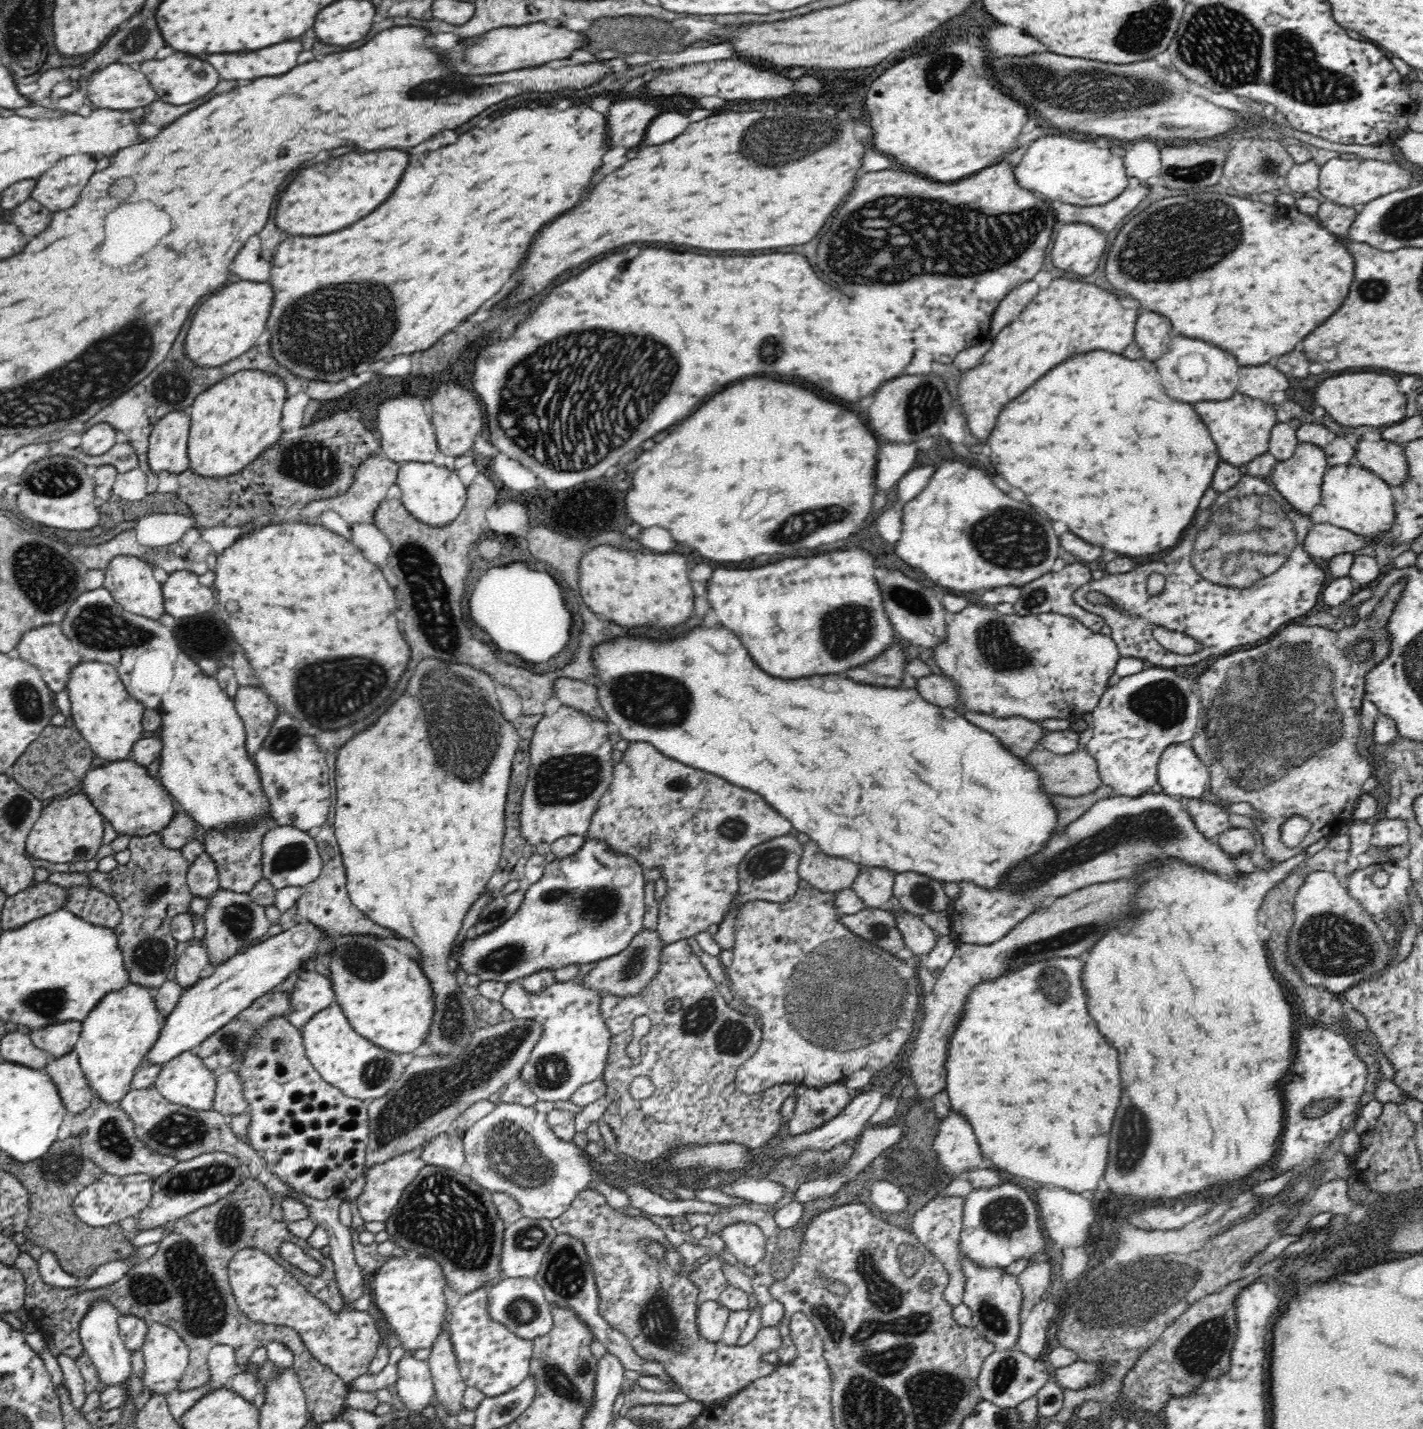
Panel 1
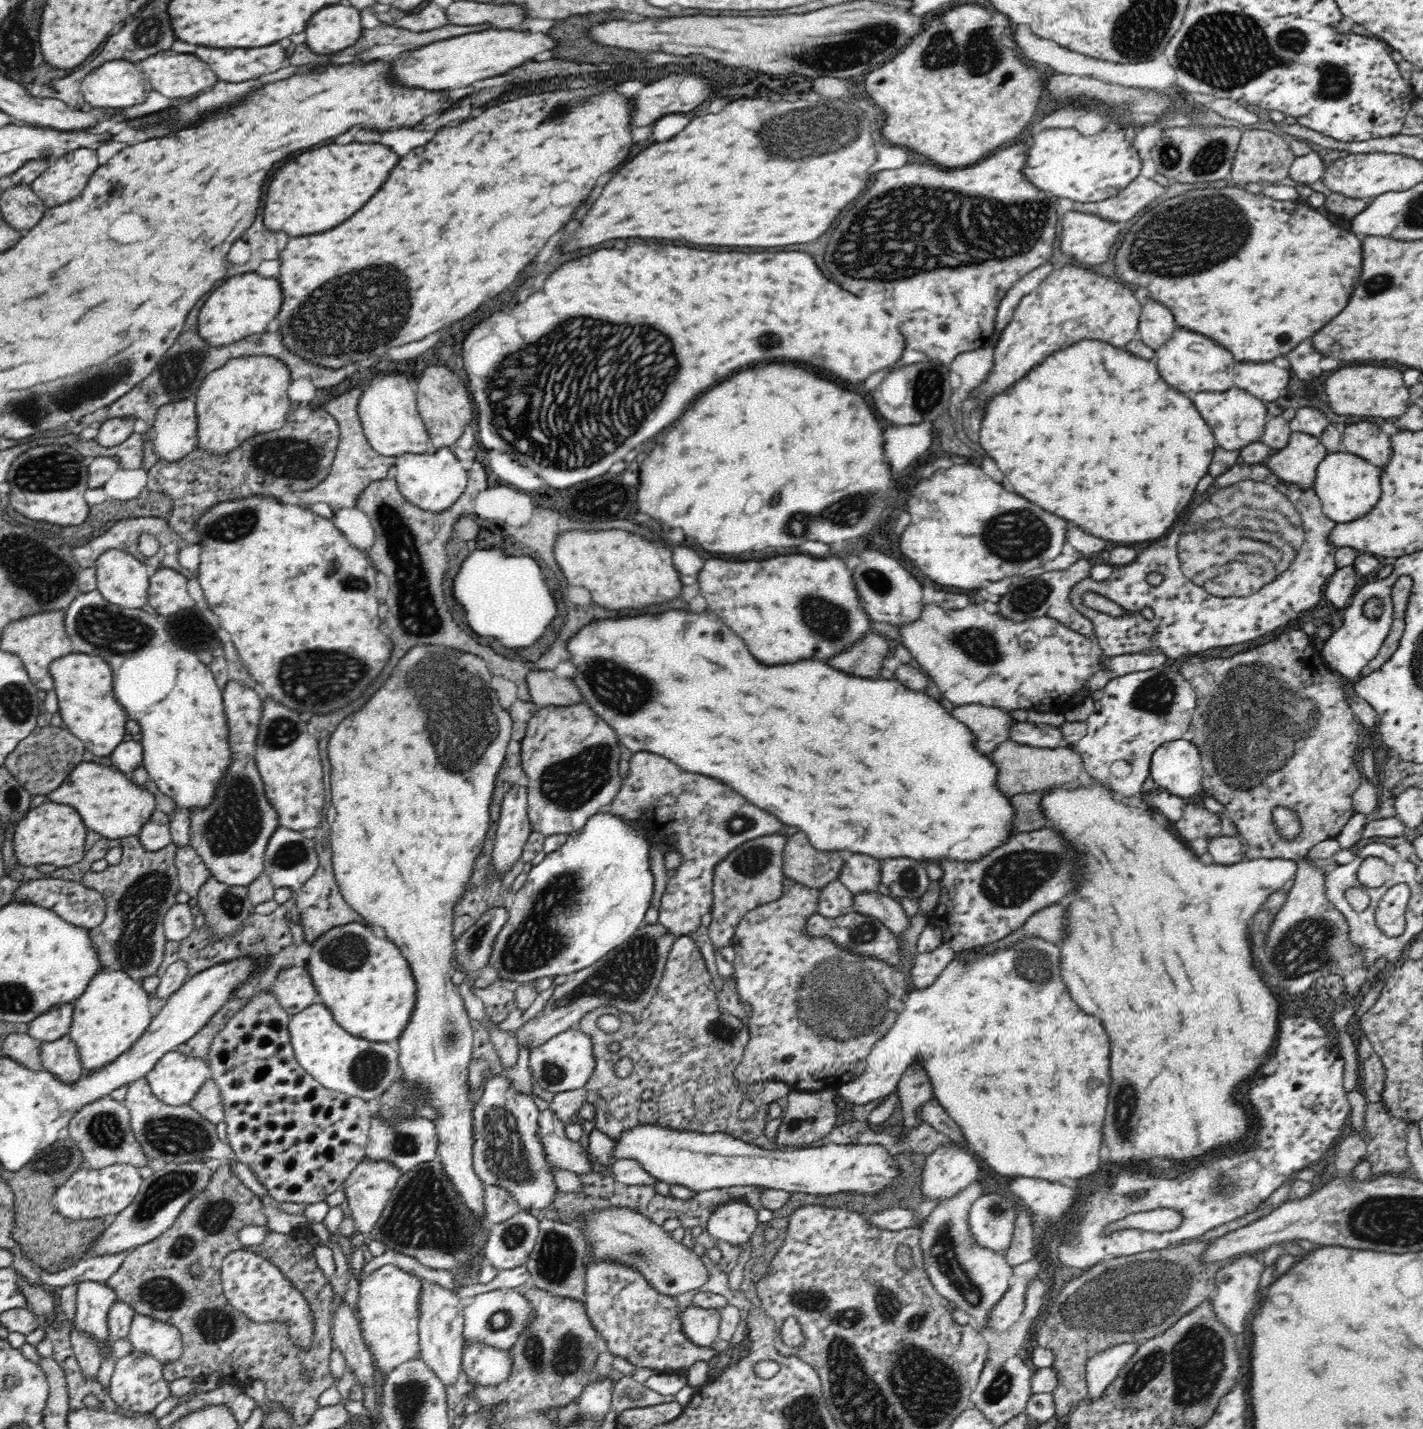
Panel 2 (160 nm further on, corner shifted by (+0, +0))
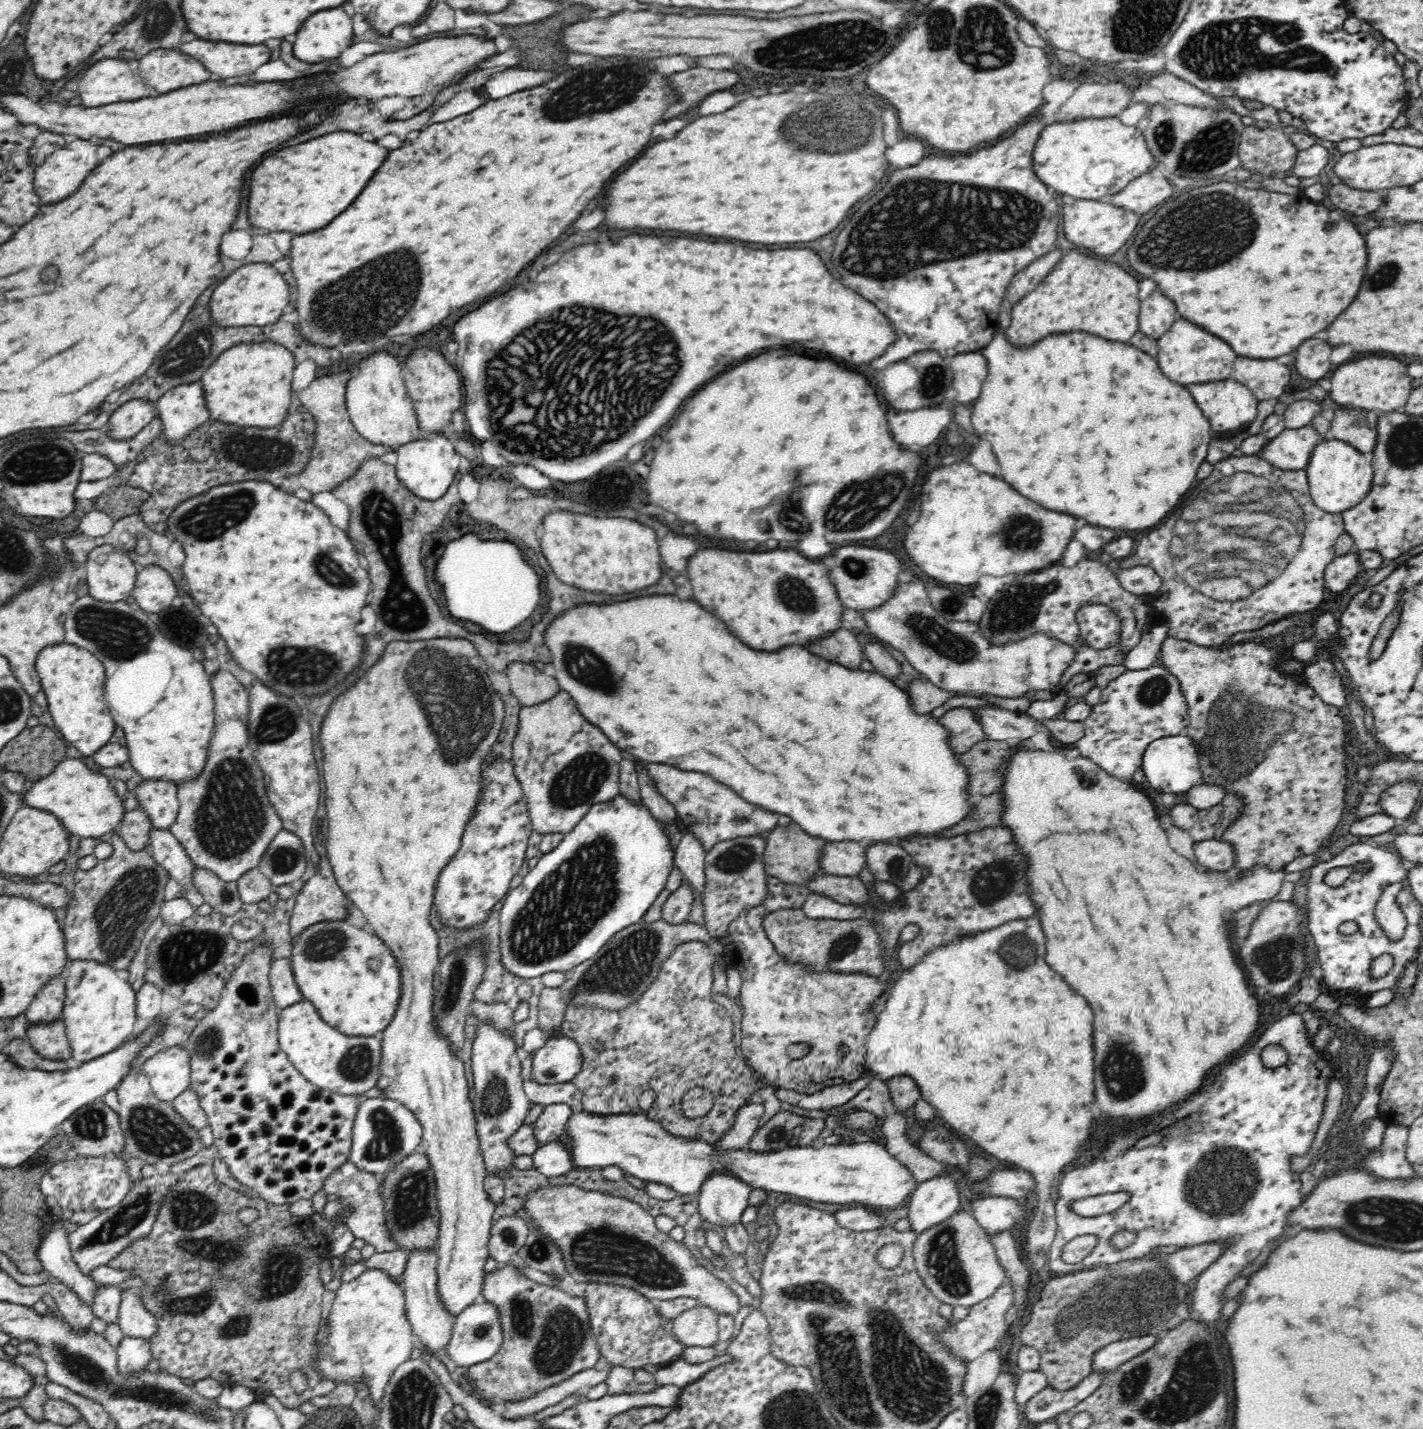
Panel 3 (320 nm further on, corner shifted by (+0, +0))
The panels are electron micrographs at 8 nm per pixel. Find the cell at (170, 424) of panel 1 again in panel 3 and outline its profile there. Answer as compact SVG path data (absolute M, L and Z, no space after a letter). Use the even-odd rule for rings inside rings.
M200 380L176 384L155 401L162 421L162 435L172 442L209 419L205 392Z

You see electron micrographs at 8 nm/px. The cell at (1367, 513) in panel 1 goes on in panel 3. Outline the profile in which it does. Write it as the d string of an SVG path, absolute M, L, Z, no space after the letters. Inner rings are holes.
M1321 438L1305 468L1308 490L1314 504L1324 512L1344 512L1366 498L1372 486L1372 461L1370 456L1360 452L1344 440Z

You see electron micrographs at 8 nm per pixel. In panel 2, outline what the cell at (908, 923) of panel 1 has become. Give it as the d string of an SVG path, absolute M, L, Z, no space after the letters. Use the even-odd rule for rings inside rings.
M877 890L852 893L852 910L878 919L895 935L902 934L910 922L902 906L890 894L883 895Z

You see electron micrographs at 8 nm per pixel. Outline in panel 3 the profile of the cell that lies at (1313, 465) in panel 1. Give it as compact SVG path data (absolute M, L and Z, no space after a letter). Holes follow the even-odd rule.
M1311 424L1285 428L1264 444L1258 456L1282 470L1305 470L1309 455L1320 439L1319 432Z

